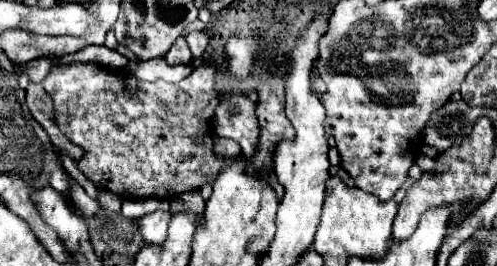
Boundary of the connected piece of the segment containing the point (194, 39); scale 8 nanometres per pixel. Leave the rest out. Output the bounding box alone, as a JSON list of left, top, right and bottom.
[185,31,209,59]

